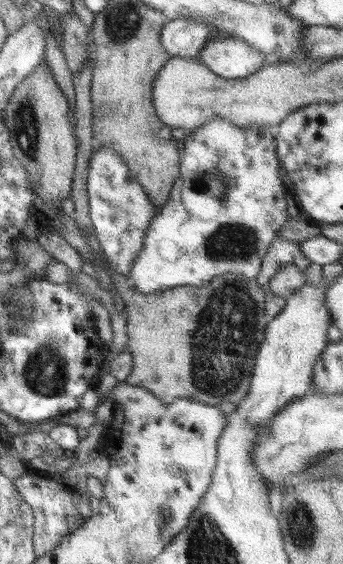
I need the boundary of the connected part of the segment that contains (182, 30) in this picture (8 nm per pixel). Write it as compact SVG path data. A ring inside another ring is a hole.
M174 19L164 24L159 39L170 57L197 58L211 34L219 35L207 24L192 19Z

